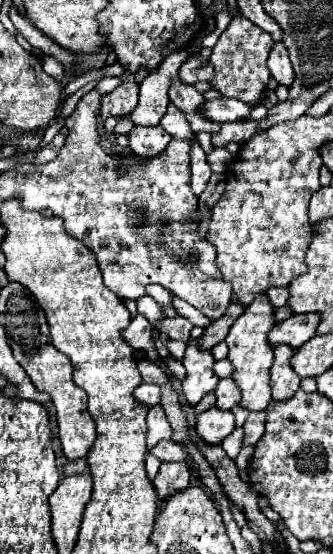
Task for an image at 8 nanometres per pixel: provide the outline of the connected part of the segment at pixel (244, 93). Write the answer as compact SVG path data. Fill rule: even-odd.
M244 16L232 18L232 22L220 34L216 46L212 48L212 56L210 56L210 64L214 66L214 76L210 82L212 88L218 90L222 96L236 98L244 104L254 106L260 100L260 96L266 90L268 80L270 80L270 70L266 66L266 60L272 50L272 44L274 44L272 36L268 32L260 30L248 18L244 18Z

